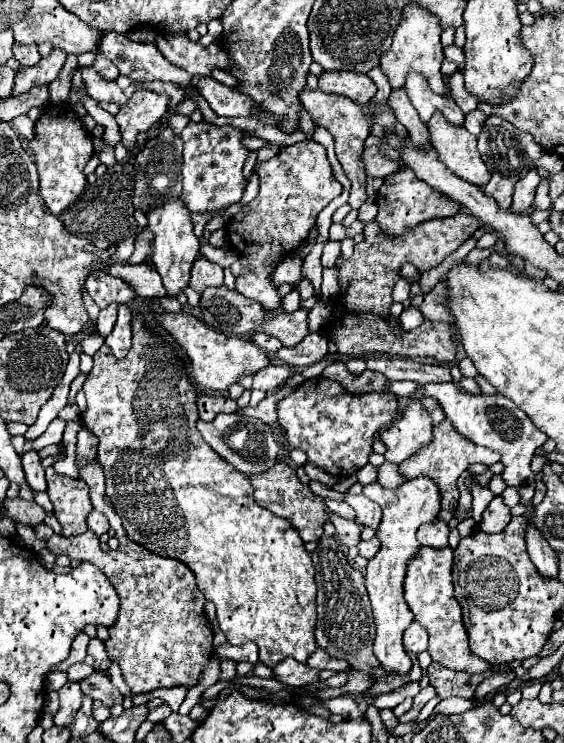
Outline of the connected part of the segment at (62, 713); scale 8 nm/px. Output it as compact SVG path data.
M68 681L60 691L60 709L54 715L54 725L58 727L68 727L74 721L76 711L82 705L82 691L80 691L80 683L78 681Z

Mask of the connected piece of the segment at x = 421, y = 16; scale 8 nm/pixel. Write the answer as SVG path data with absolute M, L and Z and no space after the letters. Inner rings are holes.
M416 3L406 5L406 15L404 15L404 19L400 21L400 25L394 33L392 47L380 59L380 67L382 67L384 75L388 77L392 91L404 87L404 79L406 79L408 71L418 71L428 79L430 89L434 93L442 93L442 95L450 93L448 85L444 81L444 75L440 73L440 65L444 61L444 53L442 53L442 47L440 47L440 33L442 33L442 29L440 29L440 25L438 25L438 21L432 13L418 7Z

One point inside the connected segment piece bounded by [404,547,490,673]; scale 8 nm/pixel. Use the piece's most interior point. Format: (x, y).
(428, 591)

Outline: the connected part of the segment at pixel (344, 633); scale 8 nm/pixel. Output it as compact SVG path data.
M322 535L316 551L312 553L312 561L314 561L316 585L318 585L318 597L316 597L316 605L318 605L316 641L318 645L332 657L346 659L352 669L364 671L374 677L384 677L384 671L380 669L380 663L376 661L372 653L374 617L372 617L362 573L346 561L342 543L336 537Z

